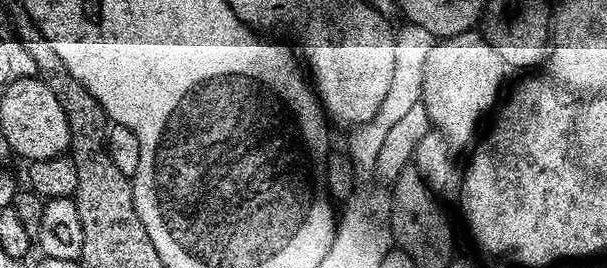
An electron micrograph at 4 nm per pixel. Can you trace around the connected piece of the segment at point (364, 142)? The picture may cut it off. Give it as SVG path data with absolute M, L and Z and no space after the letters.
M406 23L405 28L397 28L393 41L395 42L395 74L391 77L391 90L387 92L387 98L383 100L383 106L371 118L371 122L362 124L350 131L348 155L358 169L376 169L379 150L387 142L387 133L391 131L391 126L395 122L405 120L411 106L422 103L423 96L423 74L426 69L427 58L430 57L431 50L435 43L435 37L431 30L423 30L423 26Z

